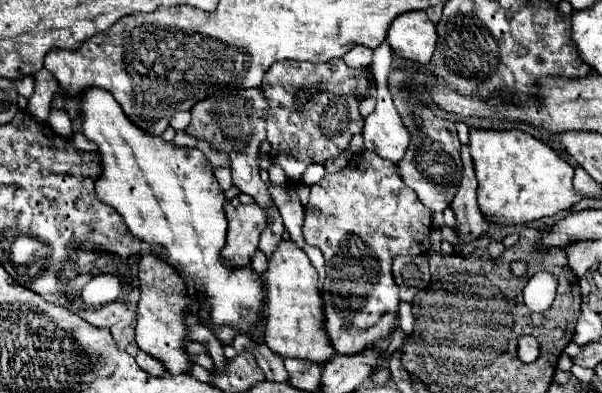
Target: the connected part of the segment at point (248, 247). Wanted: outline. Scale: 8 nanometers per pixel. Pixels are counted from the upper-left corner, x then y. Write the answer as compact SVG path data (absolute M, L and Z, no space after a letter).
M226 202L224 210L228 214L228 240L222 256L226 258L228 266L250 264L258 246L258 238L268 226L268 212L256 202L250 206L240 204L238 208L232 208Z

